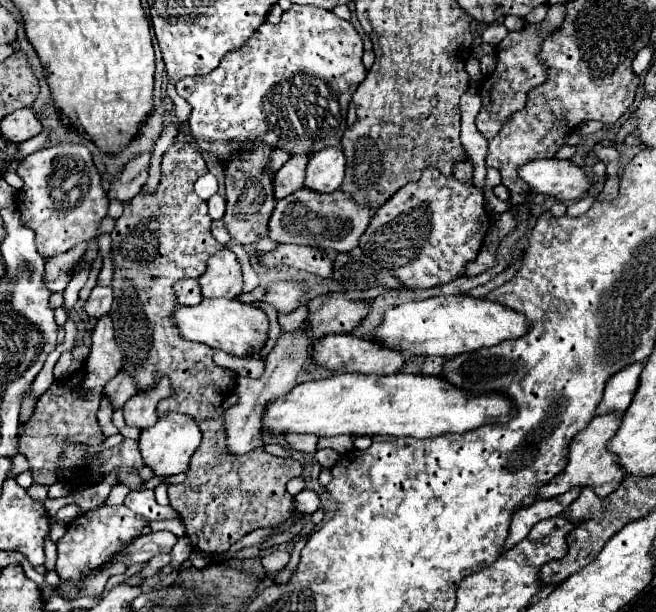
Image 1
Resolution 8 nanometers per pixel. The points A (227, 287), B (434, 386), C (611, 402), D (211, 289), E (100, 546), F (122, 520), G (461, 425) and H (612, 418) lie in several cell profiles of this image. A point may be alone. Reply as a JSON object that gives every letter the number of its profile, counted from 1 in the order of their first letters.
{"A":1,"B":2,"C":3,"D":1,"E":4,"F":4,"G":2,"H":5}

